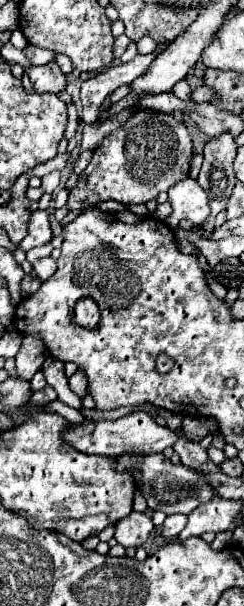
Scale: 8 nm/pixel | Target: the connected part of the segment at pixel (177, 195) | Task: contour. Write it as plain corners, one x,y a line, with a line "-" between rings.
186,177
168,189
168,203
172,205
172,213
164,223
170,229
176,229
182,219
190,219
194,225
202,225
210,213
206,193
192,177

